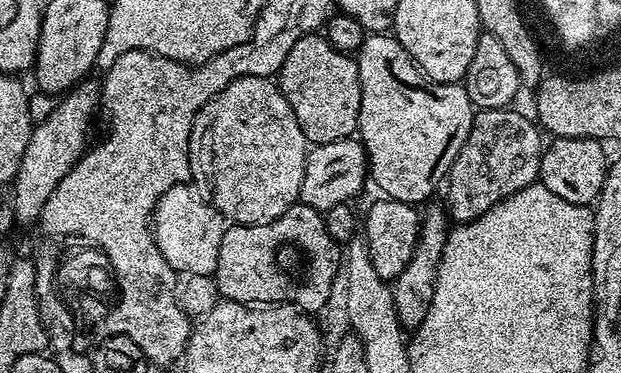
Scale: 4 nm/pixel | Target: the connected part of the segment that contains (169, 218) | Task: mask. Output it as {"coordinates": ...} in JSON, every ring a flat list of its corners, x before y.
{"coordinates":[[187,183,170,187,160,197,153,210,152,231,163,259,173,271,182,276,213,275,217,268,218,251,227,220,215,206,203,197,196,198]]}

